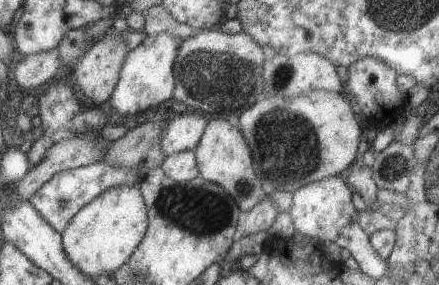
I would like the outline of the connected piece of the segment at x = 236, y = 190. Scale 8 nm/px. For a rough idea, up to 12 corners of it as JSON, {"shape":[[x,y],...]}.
{"shape":[[208,121],[194,153],[200,177],[242,214],[268,196],[238,125]]}

